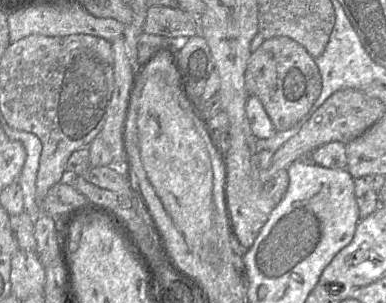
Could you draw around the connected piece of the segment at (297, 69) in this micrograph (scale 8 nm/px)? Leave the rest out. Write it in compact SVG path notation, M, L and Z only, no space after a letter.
M286 36L264 39L251 53L244 73L245 88L249 96L256 96L262 103L276 131L284 131L296 125L311 109L322 90L322 79L315 59L302 47Z

